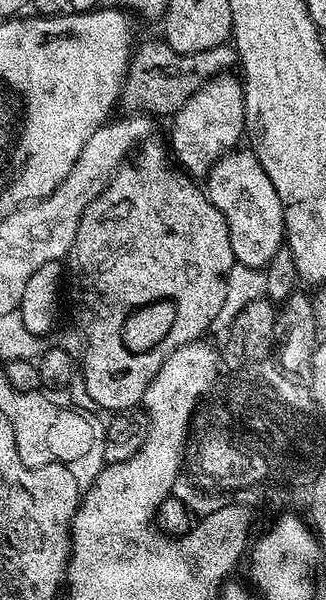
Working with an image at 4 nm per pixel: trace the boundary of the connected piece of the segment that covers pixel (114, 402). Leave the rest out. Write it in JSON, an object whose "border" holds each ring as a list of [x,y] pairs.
{"border":[[[148,138],[138,145],[129,162],[116,170],[115,177],[105,186],[105,190],[101,190],[101,194],[93,198],[93,202],[89,202],[85,214],[81,214],[77,238],[73,238],[73,246],[65,257],[65,272],[68,277],[71,275],[71,292],[75,295],[75,320],[83,331],[84,342],[87,343],[83,348],[83,366],[81,362],[81,381],[87,391],[86,399],[92,400],[99,408],[108,408],[108,413],[111,414],[140,407],[143,396],[149,390],[153,378],[161,370],[165,358],[169,358],[169,354],[173,354],[181,346],[191,344],[206,335],[211,323],[220,313],[221,306],[225,306],[227,275],[236,264],[233,242],[229,238],[229,226],[221,210],[213,206],[206,191],[200,185],[198,188],[195,185],[198,183],[192,177],[173,163],[168,145],[155,139]]]}

